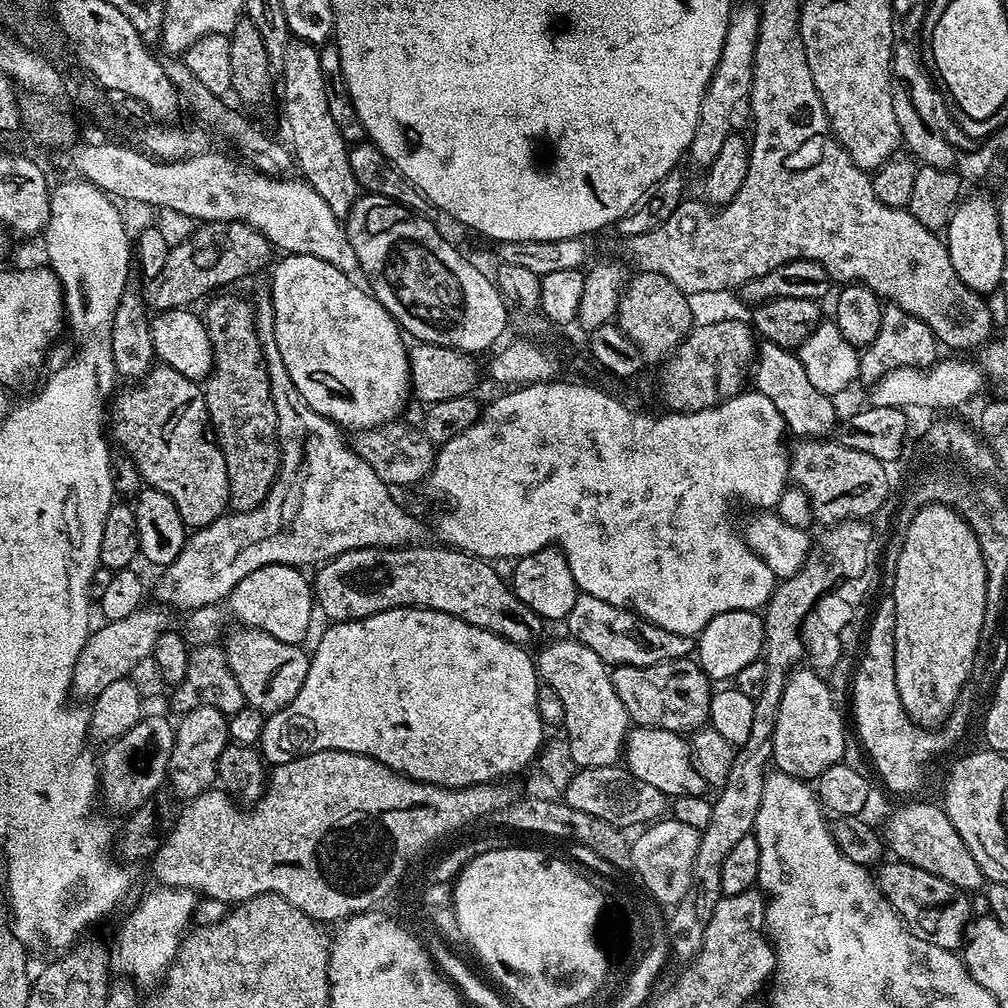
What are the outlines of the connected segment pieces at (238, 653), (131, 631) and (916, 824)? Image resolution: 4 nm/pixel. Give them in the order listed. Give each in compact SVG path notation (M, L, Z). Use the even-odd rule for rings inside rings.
M234 628L223 637L222 647L230 670L234 670L234 679L242 686L245 705L265 714L281 712L287 704L294 702L298 690L302 690L302 682L306 682L309 653L304 653L301 645L279 641L262 629Z
M142 606L130 618L121 620L109 620L101 623L101 628L89 635L84 649L80 651L78 662L72 671L71 691L80 696L95 698L102 694L106 686L128 677L130 670L138 666L138 662L149 659L154 646L160 641L166 629L169 627L167 611L159 607L148 608ZM164 611L164 612L159 612ZM168 624L168 625L167 625Z
M939 803L902 805L882 828L882 836L893 852L891 855L905 864L918 866L969 894L985 887L986 881L978 862L974 862L974 854L970 854Z

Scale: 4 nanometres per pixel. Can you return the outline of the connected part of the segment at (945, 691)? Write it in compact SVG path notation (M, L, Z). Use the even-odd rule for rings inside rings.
M929 503L917 510L912 525L906 530L905 541L902 542L901 554L898 557L897 570L894 574L894 586L890 595L896 611L894 674L898 686L898 698L906 710L906 714L915 724L925 727L941 725L954 706L955 699L958 698L958 692L964 681L977 667L976 651L979 648L980 635L984 631L984 611L986 610L986 566L982 558L982 550L978 546L978 538L974 534L974 530L970 530L968 523L956 513L955 508L946 504Z

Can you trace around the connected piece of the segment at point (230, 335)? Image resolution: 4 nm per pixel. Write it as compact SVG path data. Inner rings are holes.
M228 294L213 295L207 301L208 309L203 309L202 312L212 347L212 372L203 381L202 387L210 432L226 462L231 511L249 512L270 494L272 483L280 470L280 441L276 438L276 415L274 398L270 398L270 378L266 378L266 362L262 358L262 346L258 342L255 307L249 301L247 304L240 296L224 295Z

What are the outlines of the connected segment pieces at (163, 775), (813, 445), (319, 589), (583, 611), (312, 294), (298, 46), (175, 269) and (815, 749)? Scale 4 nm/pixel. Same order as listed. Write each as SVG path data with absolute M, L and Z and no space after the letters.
M145 715L136 725L133 726L128 733L121 736L119 739L111 741L103 750L104 752L104 764L102 760L102 767L98 772L98 784L102 789L102 800L109 804L116 812L124 812L123 814L131 814L135 811L136 808L142 807L142 805L153 799L155 792L159 790L160 787L165 787L167 778L168 778L168 767L170 766L170 754L174 750L174 742L176 741L176 729L174 727L173 721L168 721L164 716L149 716Z
M808 438L790 452L790 480L805 492L812 507L813 517L821 520L821 525L840 524L843 520L864 520L874 514L885 499L890 496L888 490L888 472L885 461L874 458L870 454L862 454L862 450L854 450L850 446L842 446L832 438Z
M421 542L415 546L409 546L406 548L363 548L362 550L350 550L349 552L343 552L338 554L333 560L329 560L327 564L319 565L316 578L314 576L314 600L320 608L329 616L329 621L332 622L347 622L350 620L364 620L367 616L373 616L379 612L385 612L391 608L429 608L435 612L445 612L451 616L457 616L462 618L468 624L478 626L482 630L487 632L493 632L496 636L506 638L510 642L519 644L521 646L532 646L532 643L539 638L544 632L546 627L545 621L535 615L529 606L525 602L520 601L512 592L509 581L504 580L495 572L493 565L487 560L481 560L479 556L471 556L469 552L462 552L459 550L453 550L448 546L439 546L440 548L431 548L431 543Z
M580 594L574 608L566 619L571 639L579 640L594 650L598 658L608 666L629 664L636 667L648 667L651 664L666 663L669 660L691 657L694 652L693 637L674 634L662 630L662 626L652 624L622 608L616 608L610 602L602 602L593 596Z
M291 254L280 259L275 261L274 267L271 269L273 272L270 287L272 289L272 305L274 306L274 326L278 338L278 350L282 350L282 362L286 362L286 370L290 370L290 378L294 378L294 386L298 386L298 394L302 394L302 398L306 398L306 402L315 412L322 414L327 420L331 420L333 424L344 430L349 430L348 428L363 430L377 428L380 424L393 423L399 417L396 415L407 406L408 400L410 401L411 391L408 348L406 343L404 344L405 337L402 335L400 325L377 302L371 291L354 286L354 282L350 282L350 278L346 278L346 274L342 274L342 270L334 270L334 266L330 266L330 262L313 256L294 256Z
M289 39L286 50L278 62L278 84L278 96L280 92L280 100L284 103L284 124L288 127L286 140L295 157L295 167L299 175L304 183L321 196L322 202L326 202L326 206L334 210L336 216L347 218L352 207L356 205L358 189L354 182L354 173L350 171L349 145L345 144L342 134L338 134L338 126L334 126L334 118L330 118L330 102L326 102L326 82L317 47L307 44L305 40Z
M204 222L193 228L185 240L171 245L163 269L143 285L144 303L153 313L192 308L195 300L203 301L209 294L227 289L227 284L273 263L272 243L245 222Z
M800 666L788 675L786 688L782 690L782 706L778 706L772 760L775 767L787 776L815 778L822 774L822 770L844 759L844 720L823 678L819 671Z

